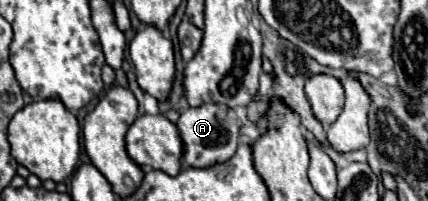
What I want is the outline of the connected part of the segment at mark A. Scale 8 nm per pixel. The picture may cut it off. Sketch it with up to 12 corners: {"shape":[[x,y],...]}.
{"shape":[[228,106],[188,108],[176,122],[184,164],[232,158],[240,118]]}

